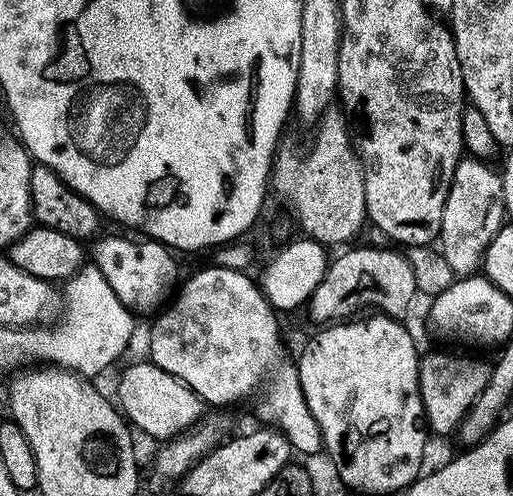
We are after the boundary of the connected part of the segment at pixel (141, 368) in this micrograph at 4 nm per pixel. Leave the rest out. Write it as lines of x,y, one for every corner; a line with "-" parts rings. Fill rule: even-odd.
148,361
129,364
122,368
120,377
117,406
136,432
144,431
149,438
159,439
158,441
176,439
204,418
203,399
197,397
197,393
193,393
189,385
173,377
173,373
165,373
165,369
161,369
156,363

